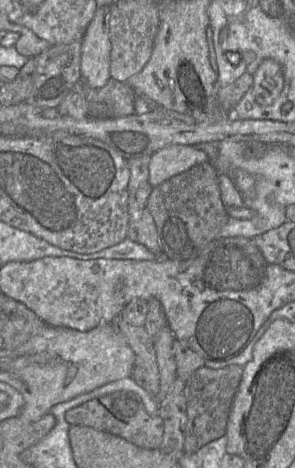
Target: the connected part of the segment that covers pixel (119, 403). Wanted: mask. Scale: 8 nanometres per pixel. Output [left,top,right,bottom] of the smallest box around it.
[65,391,164,449]

